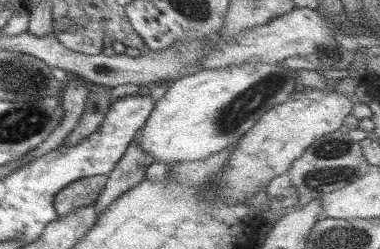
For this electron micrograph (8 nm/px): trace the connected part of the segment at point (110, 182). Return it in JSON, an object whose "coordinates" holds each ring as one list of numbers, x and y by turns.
{"coordinates":[[132,139,122,157,115,163,115,167,108,173,105,184,94,202,96,216,104,212,106,205,140,183,145,178,145,169,152,162,151,157,144,150,140,150]]}

